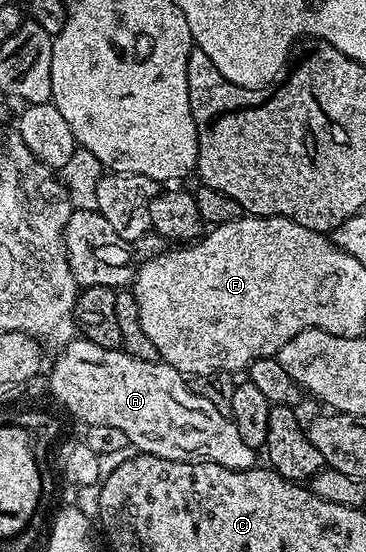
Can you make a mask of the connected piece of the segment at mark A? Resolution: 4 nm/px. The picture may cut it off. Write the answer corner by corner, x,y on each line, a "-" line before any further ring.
77,336
65,343
61,354
53,362
53,371
49,374
49,390
53,393
53,398
66,410
69,414
74,414
79,421
85,422
86,427
93,425
107,425
108,427
119,428
125,432
138,452
150,454
151,456
159,456
163,460
179,460
180,462
214,462
223,468
231,468
232,470
251,470
258,465
258,451
243,441
243,436
239,436
239,428
235,428
232,417
227,416
226,411
220,410
215,404
211,404
211,400
207,400
203,396
199,396
195,392
191,392
186,375
178,372
175,368
171,368
163,361
148,362
147,360
139,360
126,354
124,350
118,348
108,350
107,348
99,348
99,344
91,344
85,338

